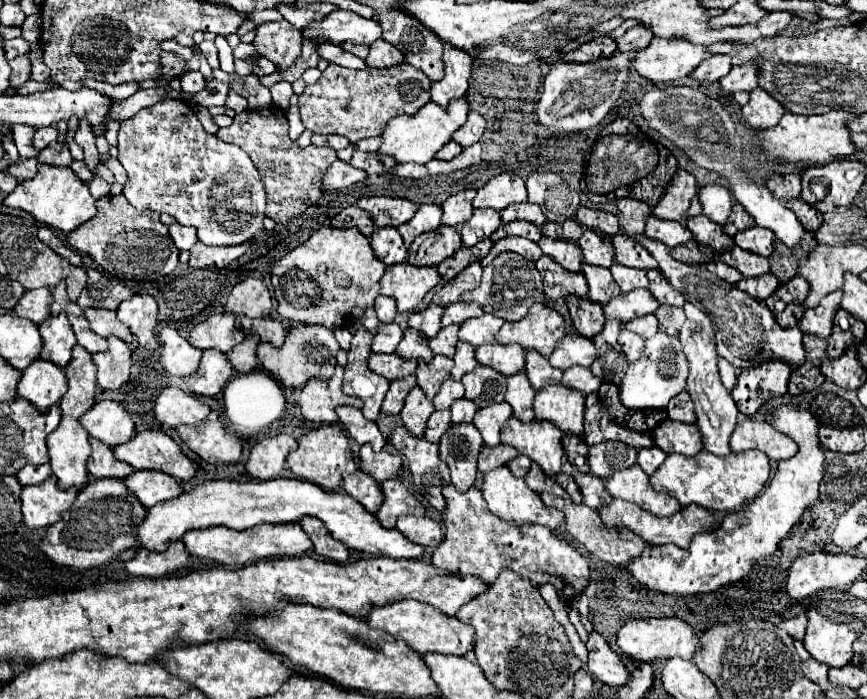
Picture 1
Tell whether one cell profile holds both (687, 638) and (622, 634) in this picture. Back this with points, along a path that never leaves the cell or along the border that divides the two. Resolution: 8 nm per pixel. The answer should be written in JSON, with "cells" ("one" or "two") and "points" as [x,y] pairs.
{"cells":"one","points":[[666,633]]}

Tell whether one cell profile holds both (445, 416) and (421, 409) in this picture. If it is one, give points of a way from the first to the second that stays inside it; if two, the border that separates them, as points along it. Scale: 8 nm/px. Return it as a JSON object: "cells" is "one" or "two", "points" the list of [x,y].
{"cells":"two","points":[[424,437],[425,429],[427,428],[427,421],[436,410]]}

